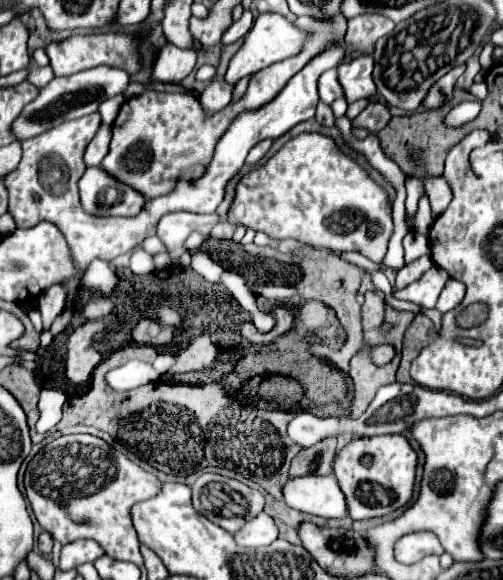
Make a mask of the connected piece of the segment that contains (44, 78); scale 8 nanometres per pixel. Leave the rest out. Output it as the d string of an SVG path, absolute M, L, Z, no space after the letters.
M33 67L31 73L29 73L29 77L27 77L27 81L31 81L31 83L37 85L37 87L43 87L43 85L47 85L53 77L55 77L55 75L53 75L53 69L51 69L51 67Z

